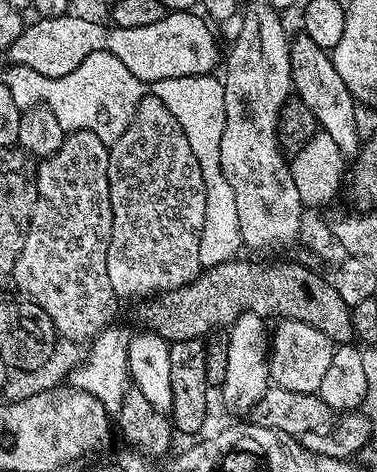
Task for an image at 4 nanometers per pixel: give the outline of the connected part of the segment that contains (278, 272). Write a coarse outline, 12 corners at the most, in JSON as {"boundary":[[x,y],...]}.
{"boundary":[[233,260],[143,301],[173,344],[241,314],[354,338],[330,280],[298,262]]}

